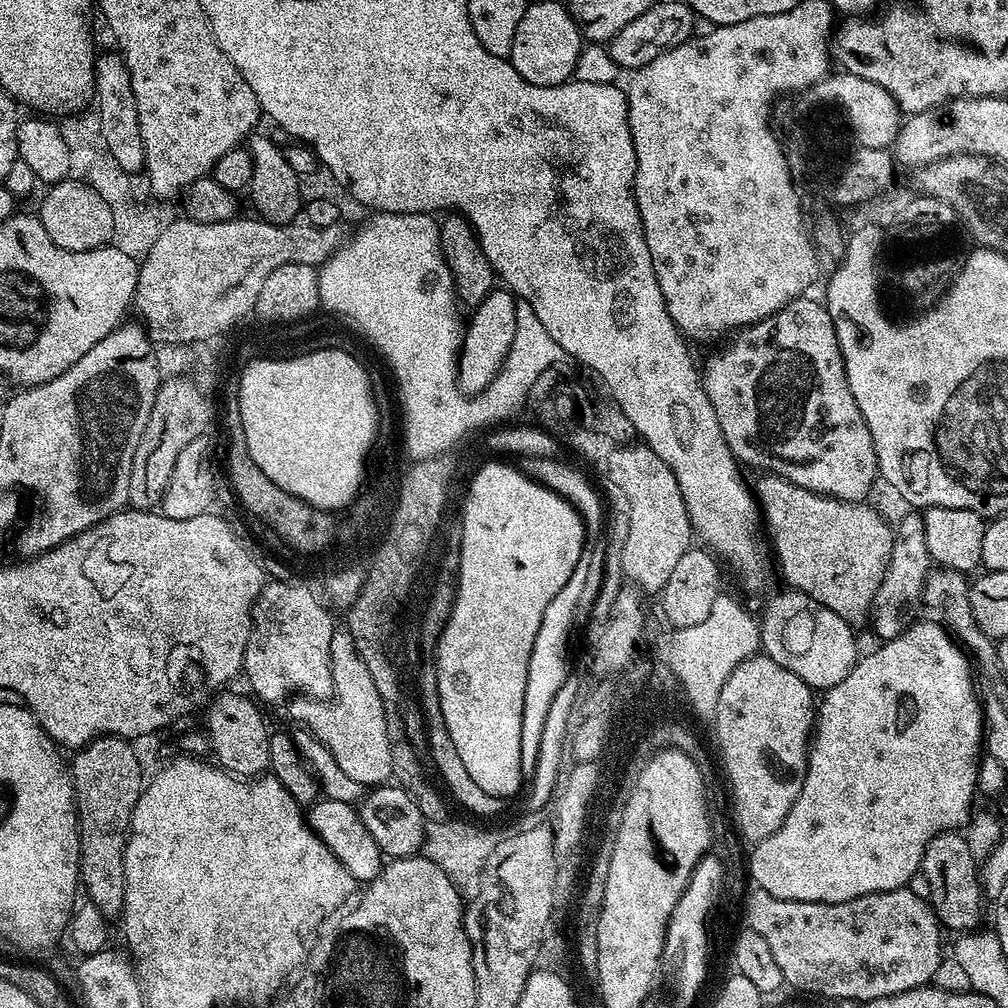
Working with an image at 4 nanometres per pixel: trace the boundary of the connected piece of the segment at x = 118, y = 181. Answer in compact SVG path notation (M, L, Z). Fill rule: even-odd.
M104 145L104 152L100 152L100 156L104 156L104 160L100 160L100 168L92 168L92 176L86 182L110 207L114 221L113 247L137 260L143 259L162 231L169 226L174 218L173 213L169 212L162 200L153 195L152 187L143 173L126 172L118 166L110 153L110 146Z

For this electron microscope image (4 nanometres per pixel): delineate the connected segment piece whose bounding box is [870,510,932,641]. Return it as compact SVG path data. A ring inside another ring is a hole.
M911 510L894 528L890 562L883 576L883 584L875 595L875 602L870 613L870 624L874 626L879 639L890 640L904 631L910 608L921 601L925 584L932 571L932 559L926 543L926 530L923 513Z

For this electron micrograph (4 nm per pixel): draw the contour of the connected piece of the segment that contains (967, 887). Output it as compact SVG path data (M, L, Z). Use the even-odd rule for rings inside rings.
M957 831L936 835L926 846L920 863L920 872L924 884L928 887L926 899L935 910L936 917L945 929L955 932L973 931L979 924L982 880L978 869L978 860L971 852L965 837Z

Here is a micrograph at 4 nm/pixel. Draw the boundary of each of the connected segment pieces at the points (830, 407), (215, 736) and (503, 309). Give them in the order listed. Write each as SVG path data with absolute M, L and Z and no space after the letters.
M808 299L792 300L773 316L739 329L734 336L736 341L726 345L721 352L714 353L709 358L708 365L703 365L704 389L714 406L714 414L718 414L718 426L722 426L722 434L741 465L749 464L752 468L761 468L759 470L761 473L781 476L806 490L823 496L833 496L836 500L859 504L867 501L871 484L878 477L874 442L870 438L866 418L862 418L862 410L858 410L858 402L854 402L854 394L850 394L850 382L846 378L846 366L842 362L842 350L838 346L838 334L834 330L834 322L830 318L827 307L819 299L816 299L817 301Z
M232 690L219 693L207 705L208 728L206 735L210 741L211 751L216 751L215 759L219 767L234 776L256 778L269 771L270 742L269 729L264 729L264 716L260 713L261 705L255 699L235 696Z
M494 288L482 303L473 309L471 320L466 324L461 339L461 350L457 357L457 380L465 395L476 395L490 384L504 364L505 356L513 345L514 333L517 330L518 300L506 288Z

